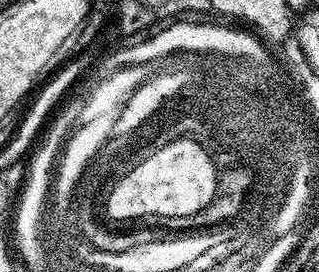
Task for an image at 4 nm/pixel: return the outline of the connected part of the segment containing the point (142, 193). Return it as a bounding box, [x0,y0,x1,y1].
[107,143,214,221]

